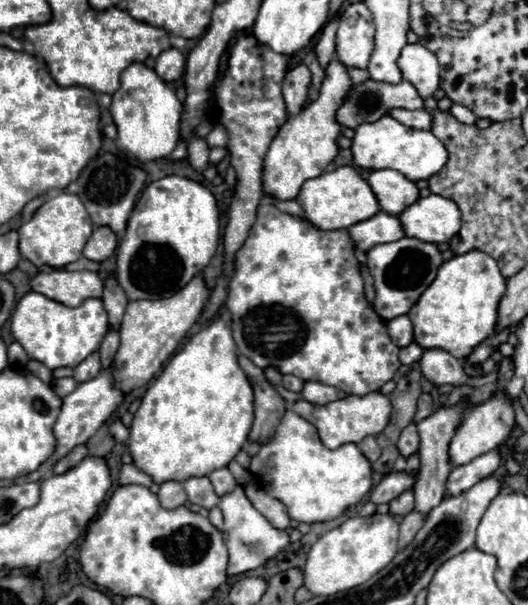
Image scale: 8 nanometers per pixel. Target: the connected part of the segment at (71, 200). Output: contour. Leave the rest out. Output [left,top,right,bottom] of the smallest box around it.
[18,193,94,267]

